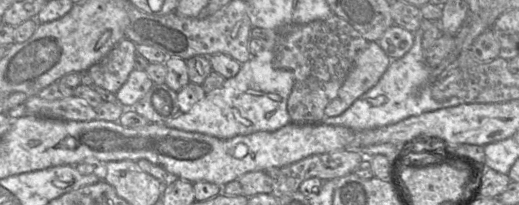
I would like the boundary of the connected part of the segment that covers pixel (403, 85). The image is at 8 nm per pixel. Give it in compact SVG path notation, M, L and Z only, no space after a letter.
M423 19L420 28L414 32L414 44L407 54L392 60L379 82L358 98L344 113L335 117L325 117L322 123L344 126L354 131L371 130L396 124L408 117L417 116L437 109L458 106L464 103L457 97L439 102L432 98L432 85L438 79L432 76L430 68L424 60L422 37L433 21Z

